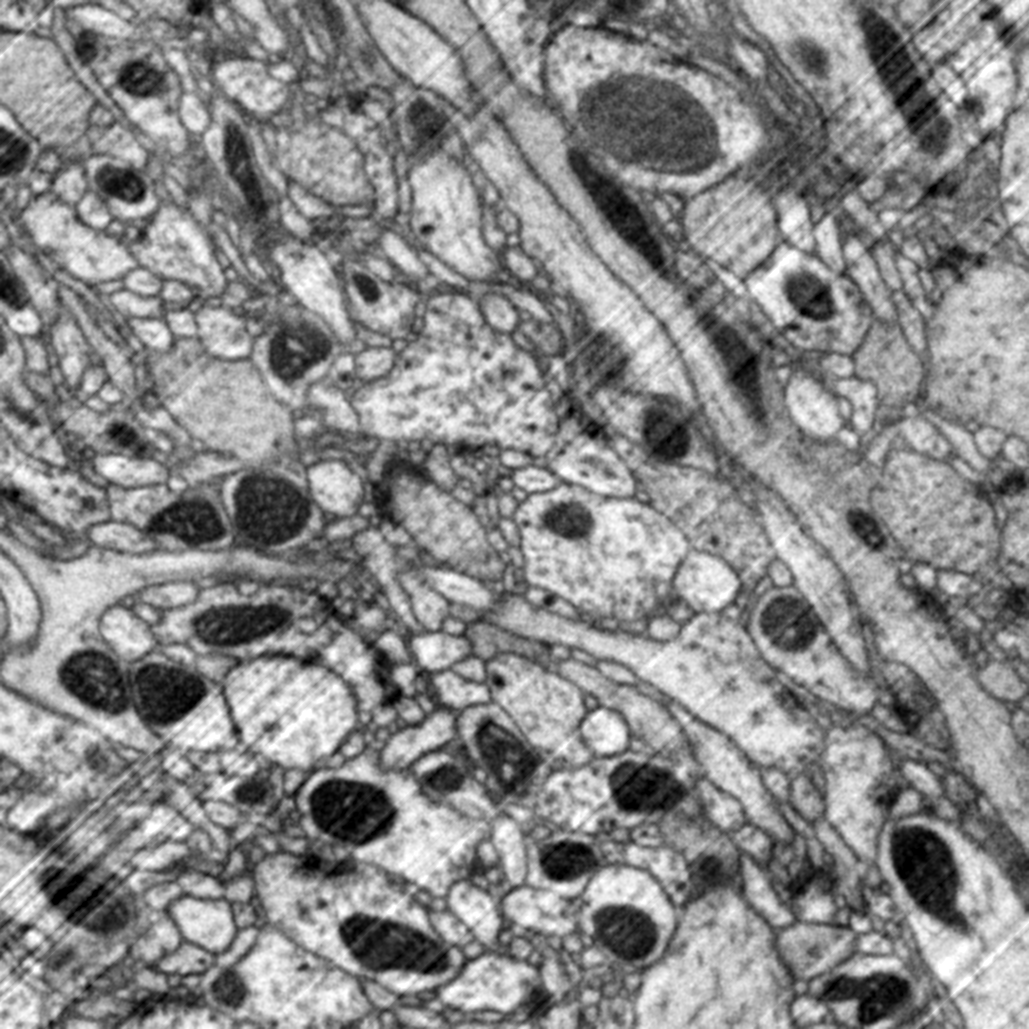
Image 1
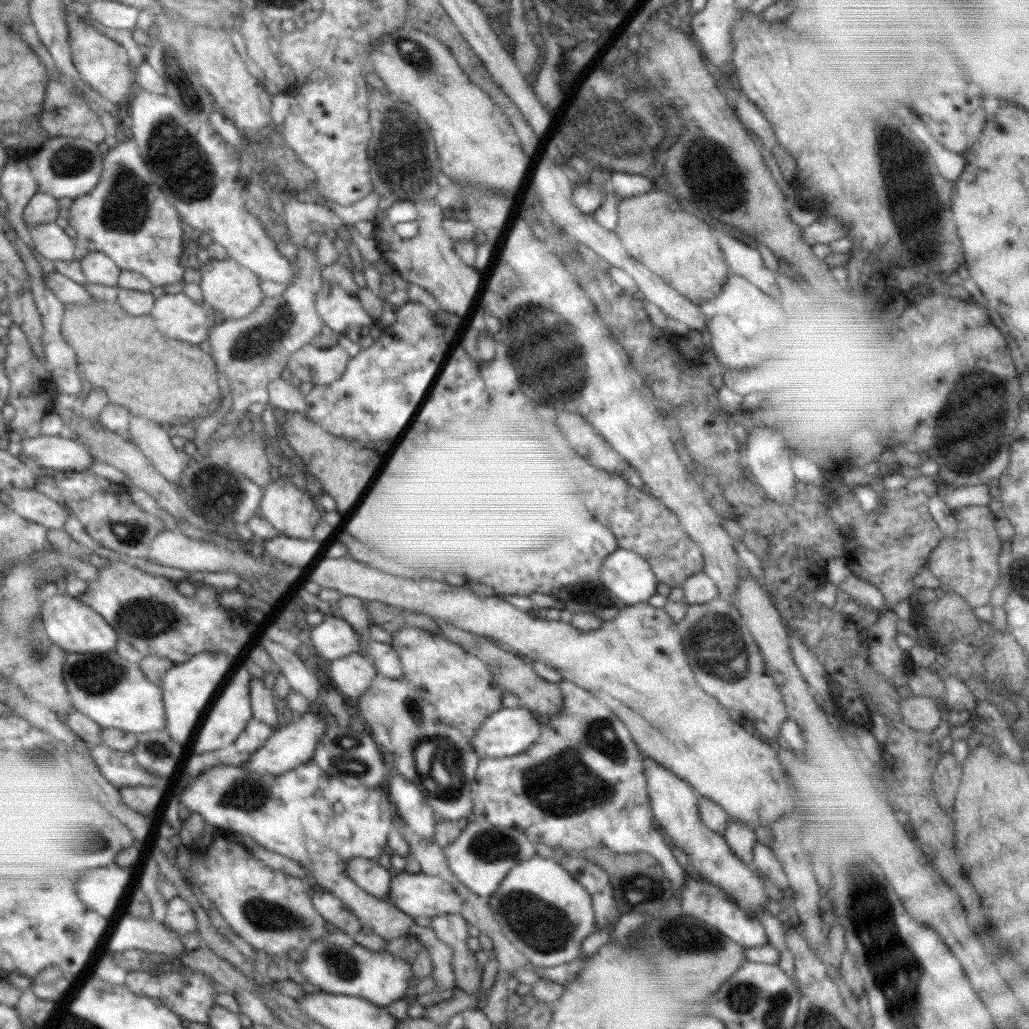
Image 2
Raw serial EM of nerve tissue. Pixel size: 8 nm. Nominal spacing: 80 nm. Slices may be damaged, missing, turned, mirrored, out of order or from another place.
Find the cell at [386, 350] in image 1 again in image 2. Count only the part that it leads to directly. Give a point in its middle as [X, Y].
[310, 365]

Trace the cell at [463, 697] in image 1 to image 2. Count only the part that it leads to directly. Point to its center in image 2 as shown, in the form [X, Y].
[351, 674]

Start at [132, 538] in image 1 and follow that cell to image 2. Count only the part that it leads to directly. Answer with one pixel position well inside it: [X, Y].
[29, 503]

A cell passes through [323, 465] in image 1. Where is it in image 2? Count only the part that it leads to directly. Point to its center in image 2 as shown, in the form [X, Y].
[293, 514]

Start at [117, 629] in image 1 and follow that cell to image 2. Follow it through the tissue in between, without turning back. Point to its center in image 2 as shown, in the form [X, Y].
[74, 626]

